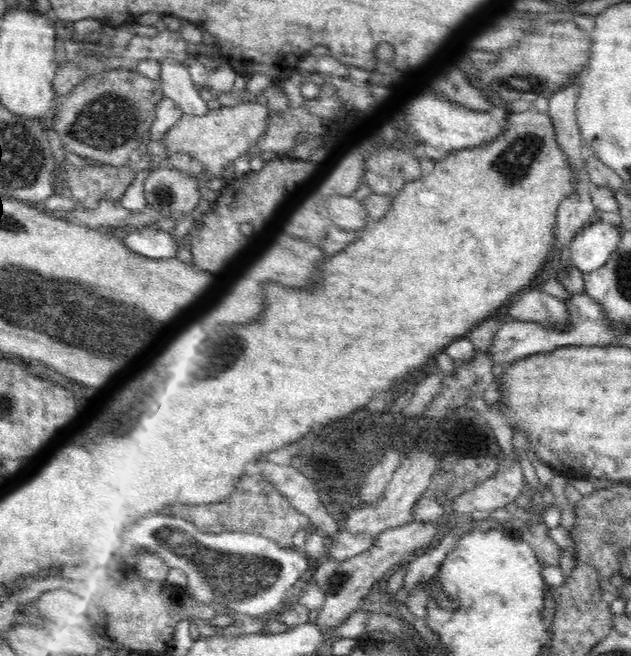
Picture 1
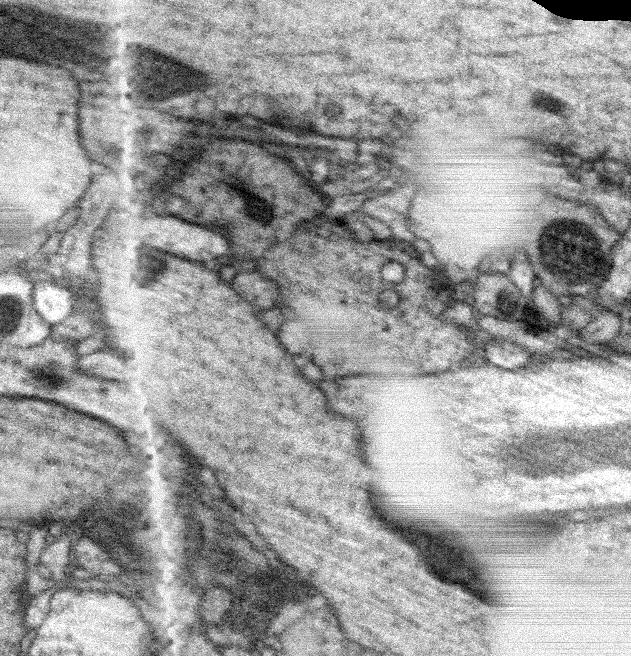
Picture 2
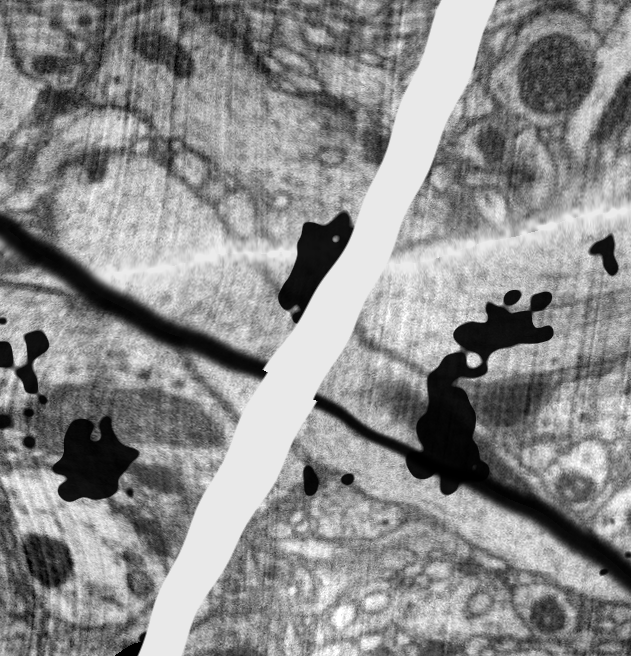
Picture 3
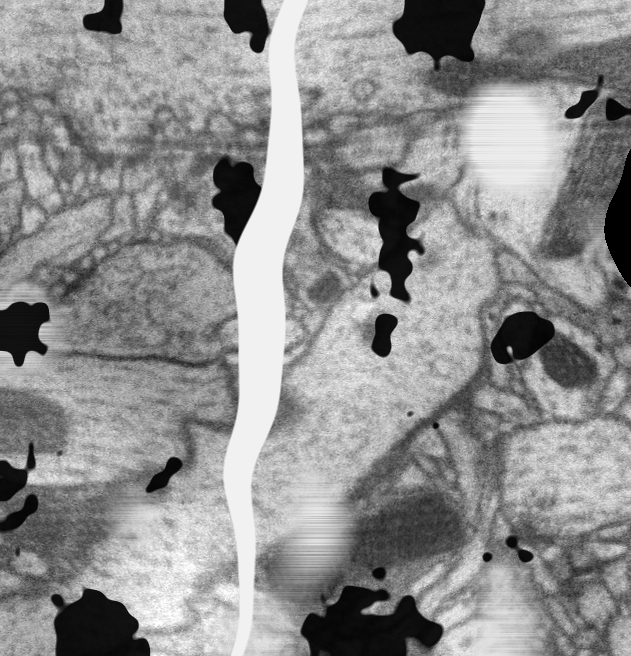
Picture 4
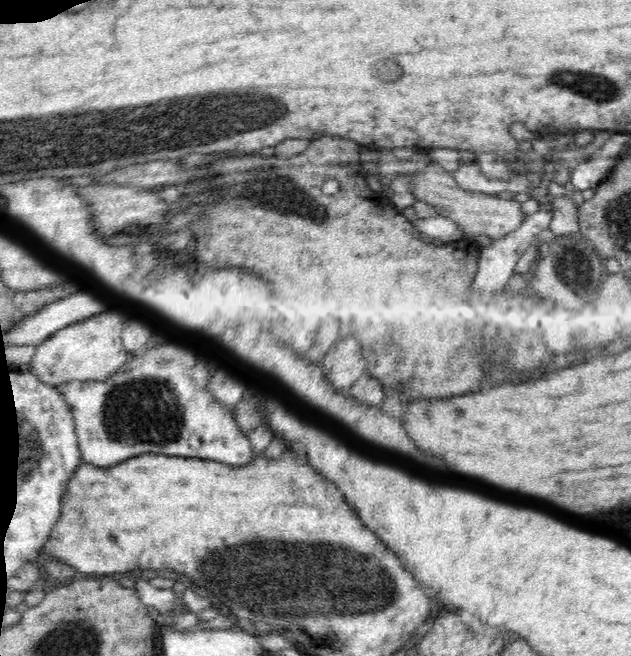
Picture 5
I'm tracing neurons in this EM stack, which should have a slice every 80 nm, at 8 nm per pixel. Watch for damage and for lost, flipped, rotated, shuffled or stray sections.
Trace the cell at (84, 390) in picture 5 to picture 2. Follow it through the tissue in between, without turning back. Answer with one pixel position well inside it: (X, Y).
(47, 371)

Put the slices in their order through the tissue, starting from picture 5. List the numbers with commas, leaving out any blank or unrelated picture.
5, 3, 2, 1, 4

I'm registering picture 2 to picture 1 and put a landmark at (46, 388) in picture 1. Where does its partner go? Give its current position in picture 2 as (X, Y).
(582, 523)

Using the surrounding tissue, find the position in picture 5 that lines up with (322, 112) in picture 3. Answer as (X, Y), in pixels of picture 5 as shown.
(462, 254)

